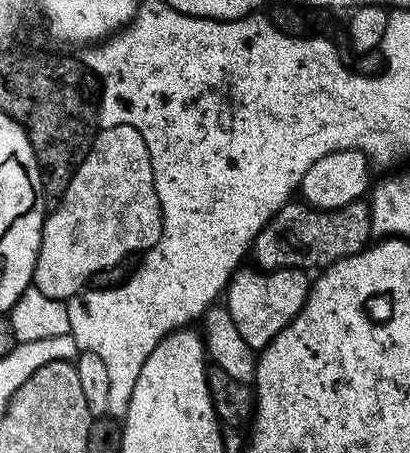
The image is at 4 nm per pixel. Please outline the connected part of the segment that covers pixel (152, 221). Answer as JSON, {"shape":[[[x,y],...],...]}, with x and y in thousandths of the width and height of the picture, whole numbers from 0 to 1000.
{"shape":[[[320,276],[251,280],[244,291],[173,393],[144,457],[105,486],[80,629],[110,656],[173,660],[239,598],[285,587],[327,554],[366,554],[398,512],[373,364],[344,294]]]}

